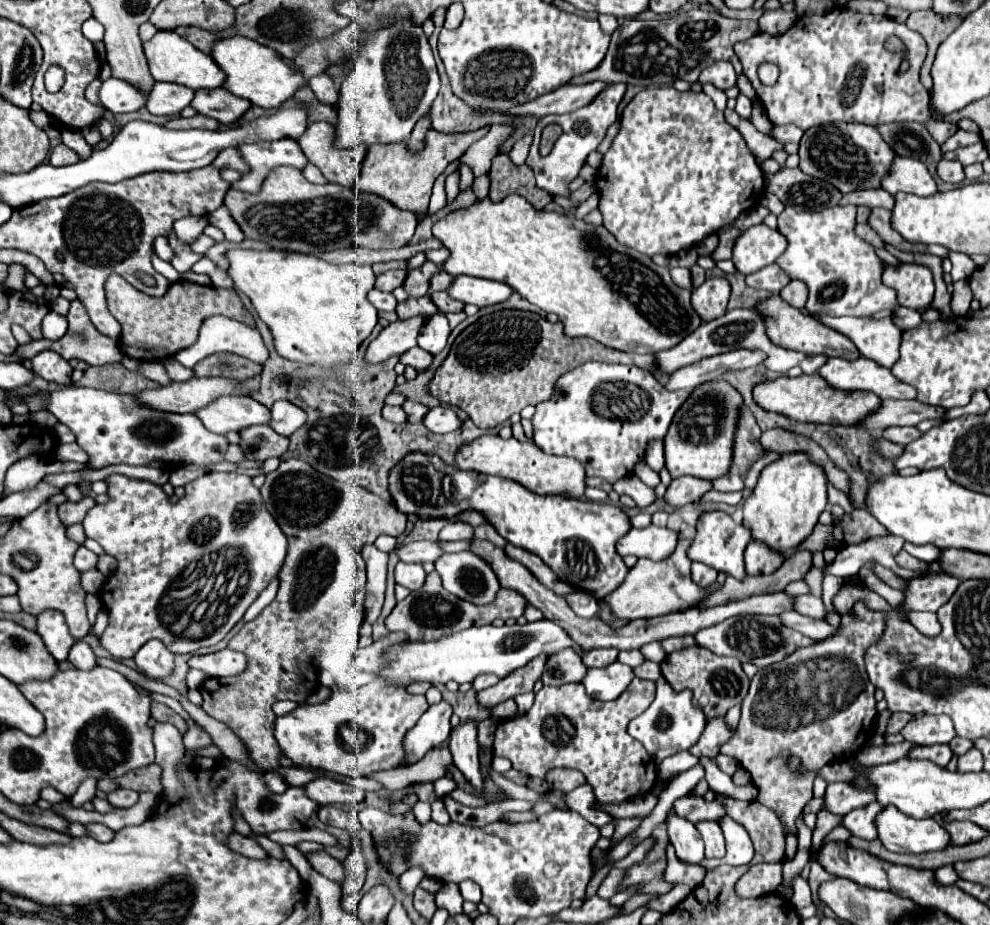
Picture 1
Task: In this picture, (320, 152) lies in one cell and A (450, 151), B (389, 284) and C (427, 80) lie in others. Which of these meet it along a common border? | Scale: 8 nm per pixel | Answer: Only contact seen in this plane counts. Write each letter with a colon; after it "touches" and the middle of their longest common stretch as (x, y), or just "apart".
A: touches (360, 167)
B: apart
C: touches (346, 148)

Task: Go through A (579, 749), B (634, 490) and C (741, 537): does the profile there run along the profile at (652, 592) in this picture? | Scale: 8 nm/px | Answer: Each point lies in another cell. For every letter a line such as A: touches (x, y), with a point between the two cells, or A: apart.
A: apart
B: apart
C: touches (687, 553)

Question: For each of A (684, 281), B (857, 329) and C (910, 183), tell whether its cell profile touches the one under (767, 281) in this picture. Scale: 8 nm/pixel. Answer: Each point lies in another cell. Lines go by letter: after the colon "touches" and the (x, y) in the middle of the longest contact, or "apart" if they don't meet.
A: apart
B: apart
C: apart

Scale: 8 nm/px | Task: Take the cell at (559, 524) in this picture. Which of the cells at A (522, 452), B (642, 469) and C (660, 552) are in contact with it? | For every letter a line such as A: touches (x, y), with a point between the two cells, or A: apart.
A: touches (517, 482)
B: apart
C: touches (617, 541)

